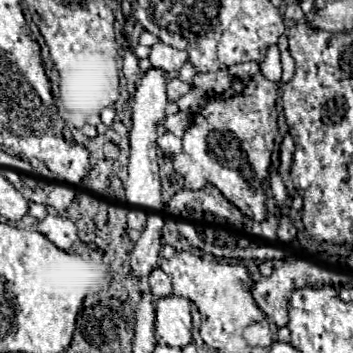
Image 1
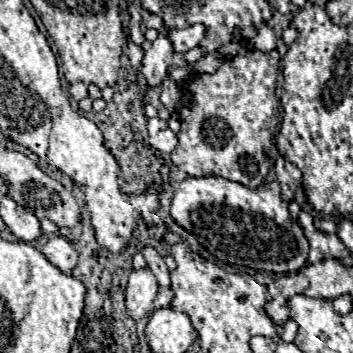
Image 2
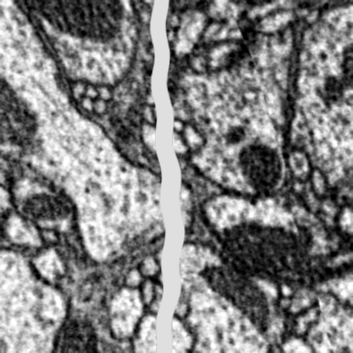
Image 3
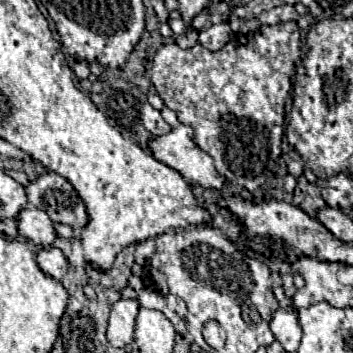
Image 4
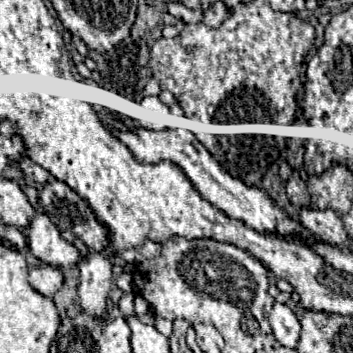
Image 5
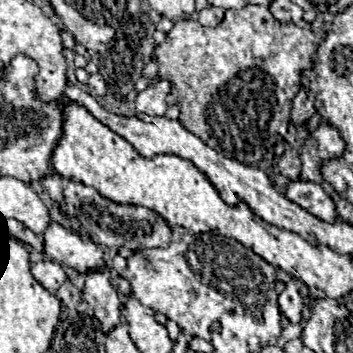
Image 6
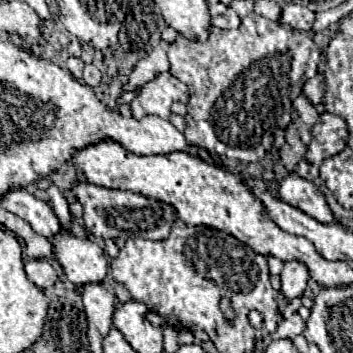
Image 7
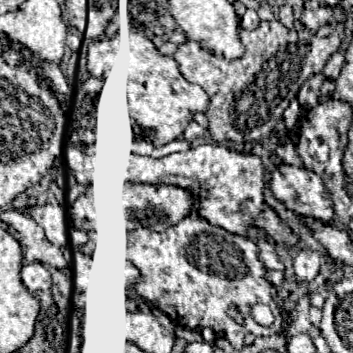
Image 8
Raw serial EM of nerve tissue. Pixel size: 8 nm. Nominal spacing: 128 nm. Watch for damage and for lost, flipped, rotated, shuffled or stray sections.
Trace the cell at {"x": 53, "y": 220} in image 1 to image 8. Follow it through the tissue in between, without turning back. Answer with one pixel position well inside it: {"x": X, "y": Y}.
{"x": 36, "y": 278}

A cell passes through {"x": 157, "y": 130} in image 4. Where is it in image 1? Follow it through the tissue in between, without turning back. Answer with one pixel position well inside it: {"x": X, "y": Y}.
{"x": 171, "y": 146}

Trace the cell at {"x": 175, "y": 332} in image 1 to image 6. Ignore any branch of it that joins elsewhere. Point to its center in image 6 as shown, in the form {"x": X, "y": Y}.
{"x": 151, "y": 337}

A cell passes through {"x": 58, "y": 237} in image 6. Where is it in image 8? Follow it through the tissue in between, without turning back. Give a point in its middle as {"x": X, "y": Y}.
{"x": 82, "y": 273}

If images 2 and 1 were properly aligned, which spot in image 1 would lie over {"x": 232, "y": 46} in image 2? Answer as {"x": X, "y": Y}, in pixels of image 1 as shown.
{"x": 236, "y": 56}

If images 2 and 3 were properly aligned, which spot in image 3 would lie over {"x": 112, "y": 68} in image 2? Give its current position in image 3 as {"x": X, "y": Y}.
{"x": 113, "y": 80}

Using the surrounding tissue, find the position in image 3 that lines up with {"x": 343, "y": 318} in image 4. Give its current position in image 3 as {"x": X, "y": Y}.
{"x": 348, "y": 309}

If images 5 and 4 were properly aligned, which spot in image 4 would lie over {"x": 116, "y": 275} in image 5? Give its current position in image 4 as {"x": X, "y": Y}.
{"x": 118, "y": 262}

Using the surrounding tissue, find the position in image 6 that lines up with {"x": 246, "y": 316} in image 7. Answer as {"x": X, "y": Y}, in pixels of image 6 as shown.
{"x": 251, "y": 321}

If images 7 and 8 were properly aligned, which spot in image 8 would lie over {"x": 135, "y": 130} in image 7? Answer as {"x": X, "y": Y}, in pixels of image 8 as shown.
{"x": 142, "y": 129}

